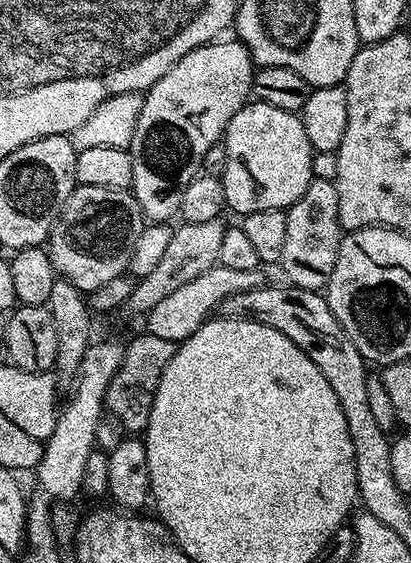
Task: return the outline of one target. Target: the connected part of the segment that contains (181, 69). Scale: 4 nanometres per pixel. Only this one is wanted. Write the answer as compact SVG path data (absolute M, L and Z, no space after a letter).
M214 40L207 46L200 46L183 60L179 60L155 84L144 91L143 112L139 112L139 124L135 124L135 136L131 140L128 152L131 156L131 176L133 185L131 193L139 204L142 215L150 223L165 224L178 217L179 200L183 188L202 173L207 156L207 148L222 141L229 121L239 112L242 106L250 101L253 88L253 71L255 63L249 50L241 41Z

